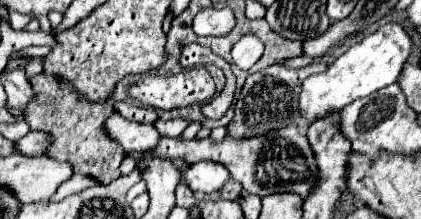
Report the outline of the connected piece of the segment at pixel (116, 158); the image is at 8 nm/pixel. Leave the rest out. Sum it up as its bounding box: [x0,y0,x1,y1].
[25,72,124,184]

